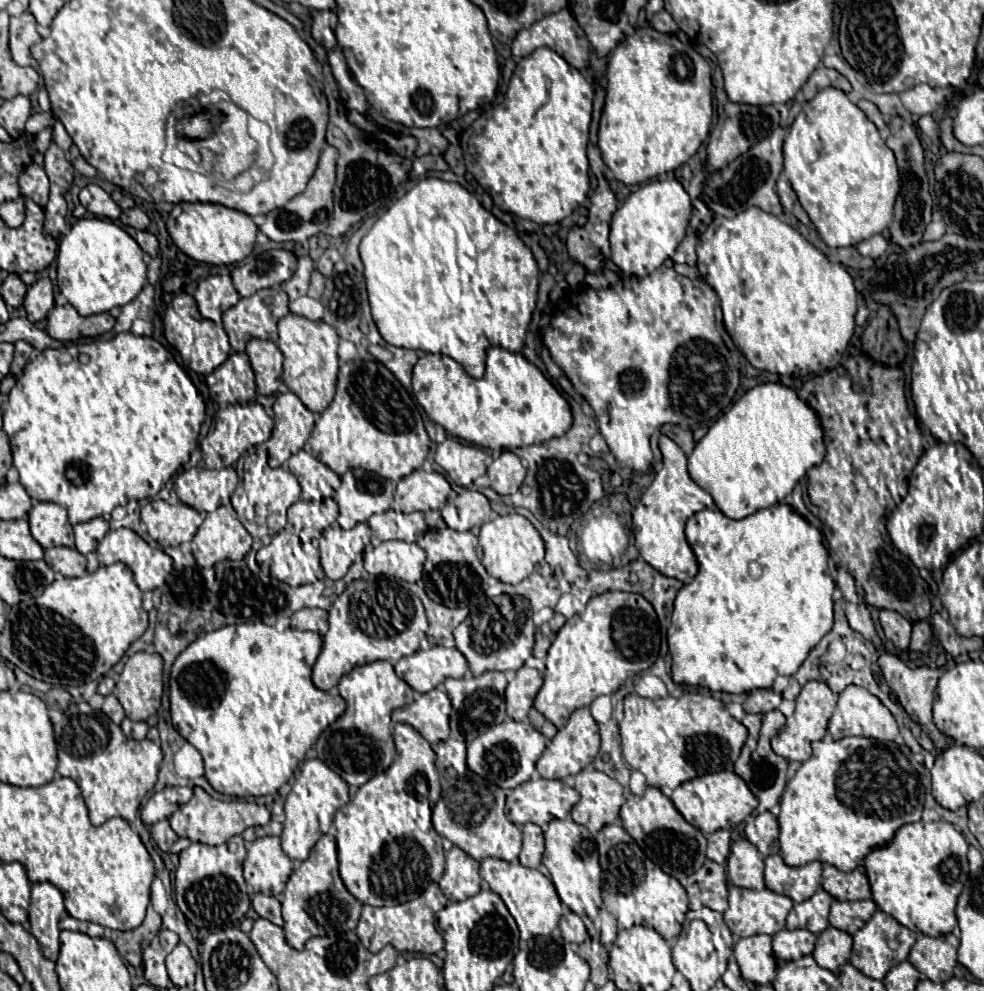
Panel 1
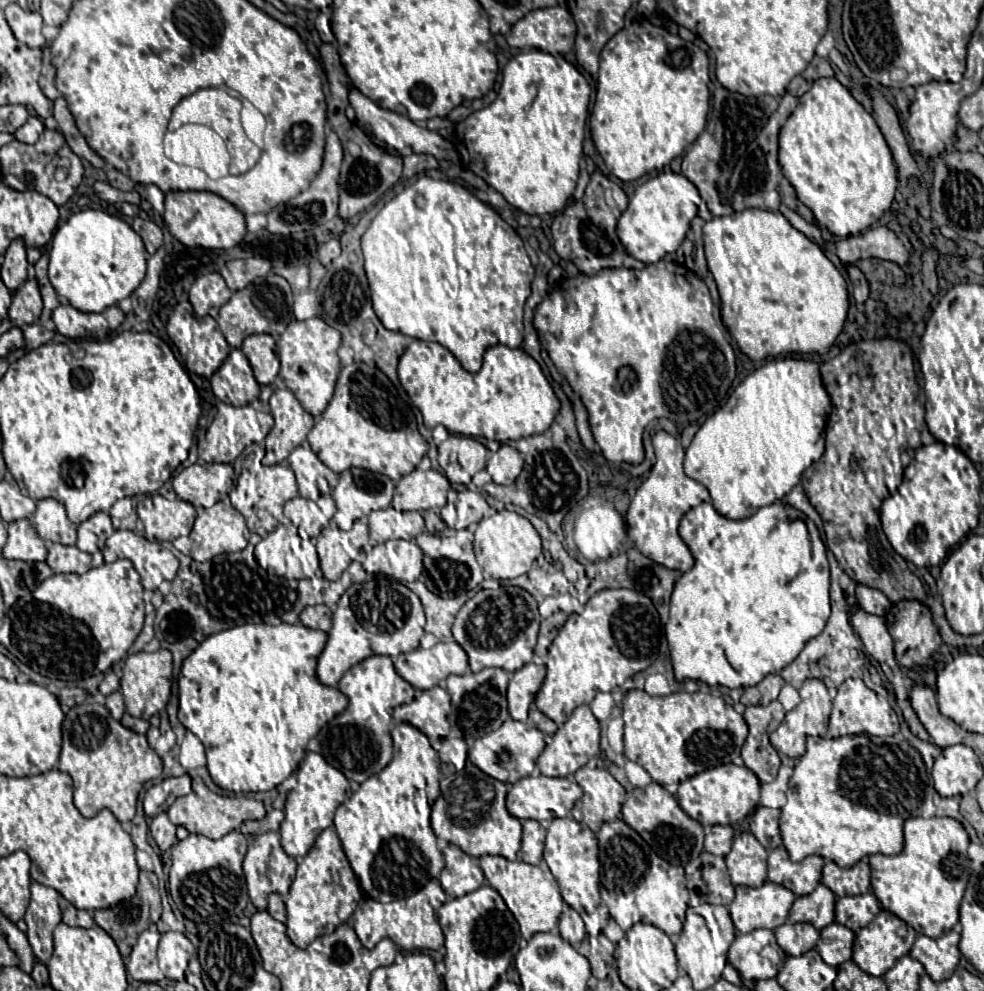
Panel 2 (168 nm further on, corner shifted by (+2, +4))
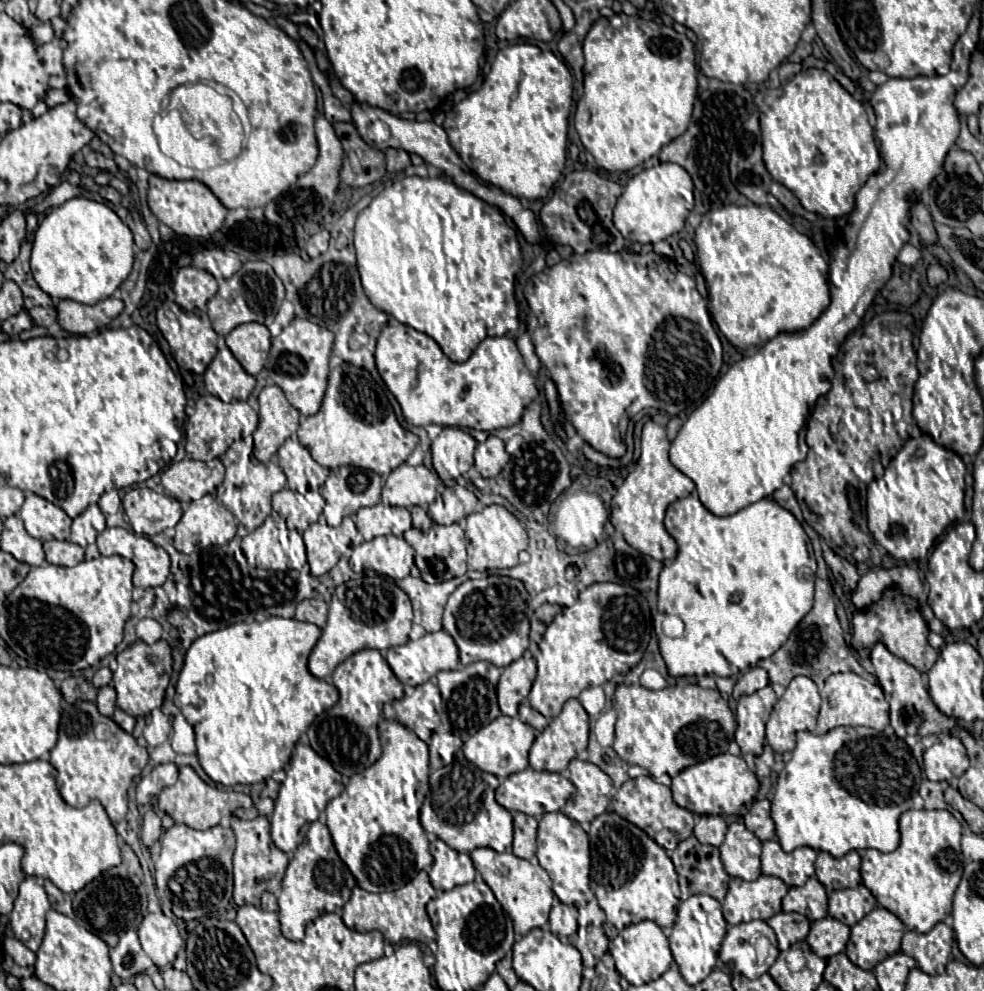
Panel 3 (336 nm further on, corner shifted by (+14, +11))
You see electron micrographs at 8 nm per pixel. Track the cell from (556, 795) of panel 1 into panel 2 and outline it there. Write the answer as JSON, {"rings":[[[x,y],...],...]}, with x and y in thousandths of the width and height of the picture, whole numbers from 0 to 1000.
{"rings":[[[539,782],[528,786],[526,790],[513,790],[516,800],[514,814],[526,826],[543,826],[543,828],[559,828],[565,824],[575,824],[583,810],[591,804],[591,796],[585,788],[579,786],[565,786],[555,782]]]}

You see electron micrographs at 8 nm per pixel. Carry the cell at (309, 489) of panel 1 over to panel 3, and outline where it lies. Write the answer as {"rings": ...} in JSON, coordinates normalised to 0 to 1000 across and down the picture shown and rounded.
{"rings":[[[301,440],[293,442],[285,450],[285,454],[283,454],[283,468],[285,468],[285,472],[289,474],[289,478],[293,482],[293,492],[299,494],[299,496],[305,496],[305,498],[309,498],[313,494],[313,482],[311,482],[311,474],[313,472],[321,478],[325,488],[333,480],[333,474],[319,466],[315,456],[301,444]]]}

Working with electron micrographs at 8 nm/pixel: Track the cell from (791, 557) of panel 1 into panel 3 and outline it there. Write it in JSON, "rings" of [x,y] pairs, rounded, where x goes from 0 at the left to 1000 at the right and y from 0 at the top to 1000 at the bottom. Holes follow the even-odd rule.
{"rings":[[[701,498],[679,511],[675,529],[689,547],[689,561],[670,580],[669,622],[665,623],[664,631],[679,680],[726,680],[736,684],[754,680],[760,672],[766,674],[772,666],[783,664],[827,609],[829,565],[821,556],[822,543],[809,521],[785,503],[774,503],[744,521],[726,521],[713,511],[709,498]],[[677,623],[692,625],[697,636],[678,642],[673,633]]]}

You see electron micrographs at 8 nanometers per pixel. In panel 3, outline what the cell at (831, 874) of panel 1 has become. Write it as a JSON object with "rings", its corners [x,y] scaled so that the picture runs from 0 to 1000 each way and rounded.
{"rings":[[[864,859],[854,868],[846,866],[841,860],[831,860],[829,886],[839,898],[869,896],[875,891],[874,874],[875,865],[870,859]]]}

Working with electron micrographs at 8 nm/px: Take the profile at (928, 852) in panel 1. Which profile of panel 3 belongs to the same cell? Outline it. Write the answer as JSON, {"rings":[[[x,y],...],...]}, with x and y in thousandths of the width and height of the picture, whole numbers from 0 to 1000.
{"rings":[[[923,817],[915,823],[915,854],[909,860],[898,862],[892,858],[878,858],[874,874],[878,894],[884,896],[892,912],[909,920],[923,938],[943,940],[967,920],[967,904],[978,884],[978,876],[974,874],[976,840],[976,829],[963,817]]]}

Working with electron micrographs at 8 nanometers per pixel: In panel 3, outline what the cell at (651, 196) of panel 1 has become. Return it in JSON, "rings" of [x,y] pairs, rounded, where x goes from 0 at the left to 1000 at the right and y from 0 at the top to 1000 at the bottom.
{"rings":[[[675,163],[642,178],[626,204],[624,228],[636,242],[648,246],[665,246],[691,234],[697,218],[705,209],[705,187],[699,174],[683,163]]]}

